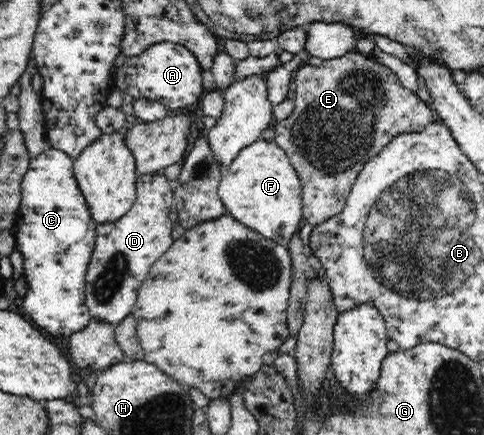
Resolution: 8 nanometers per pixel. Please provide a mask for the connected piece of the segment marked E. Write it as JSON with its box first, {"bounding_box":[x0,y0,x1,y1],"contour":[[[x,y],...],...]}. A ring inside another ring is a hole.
{"bounding_box":[272,50,437,227],"contour":[[[355,50],[326,60],[321,66],[302,66],[295,72],[292,84],[295,91],[293,112],[281,121],[274,121],[272,127],[275,141],[300,175],[303,222],[312,227],[340,215],[366,162],[389,144],[396,134],[421,130],[427,123],[437,120],[428,103],[403,86],[389,67],[379,64],[370,54]]]}

